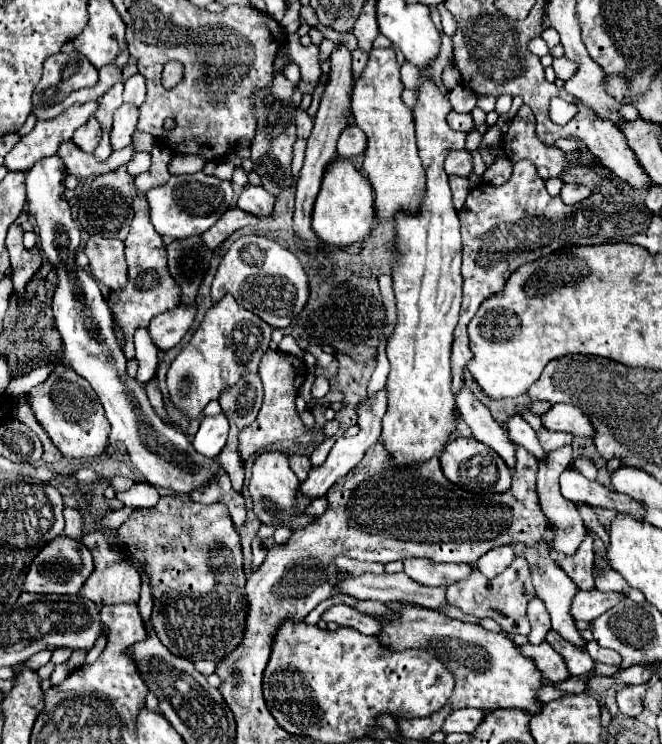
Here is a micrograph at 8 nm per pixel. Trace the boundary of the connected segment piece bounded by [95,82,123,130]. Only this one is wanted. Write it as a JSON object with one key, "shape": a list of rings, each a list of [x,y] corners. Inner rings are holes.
{"shape":[[[115,82],[99,100],[97,100],[97,120],[101,122],[103,128],[111,130],[111,120],[113,120],[113,112],[123,104],[123,82]]]}

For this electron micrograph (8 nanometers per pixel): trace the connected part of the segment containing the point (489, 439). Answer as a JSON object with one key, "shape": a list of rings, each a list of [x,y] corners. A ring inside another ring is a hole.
{"shape":[[[467,382],[461,386],[461,390],[455,394],[455,402],[459,408],[461,418],[465,420],[465,424],[473,430],[473,436],[487,444],[489,448],[493,448],[509,468],[515,466],[515,450],[513,444],[507,438],[507,432],[503,426],[499,426],[491,414],[489,408],[485,404],[481,404],[473,390],[467,386]]]}

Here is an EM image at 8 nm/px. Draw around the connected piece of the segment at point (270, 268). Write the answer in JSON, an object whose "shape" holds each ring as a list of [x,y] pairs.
{"shape":[[[255,234],[237,238],[231,244],[231,248],[225,252],[217,268],[217,274],[211,286],[213,302],[221,300],[227,292],[233,294],[237,304],[257,314],[273,328],[289,326],[291,320],[303,310],[309,298],[307,276],[299,258],[291,254],[287,248],[283,248],[281,244]]]}

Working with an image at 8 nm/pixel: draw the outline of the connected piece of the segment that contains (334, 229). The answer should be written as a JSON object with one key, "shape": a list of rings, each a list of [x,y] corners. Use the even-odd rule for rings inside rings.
{"shape":[[[337,156],[323,174],[321,190],[313,206],[313,230],[321,242],[329,246],[349,246],[363,242],[373,228],[375,210],[373,210],[373,188],[369,180],[353,166],[351,160]]]}

